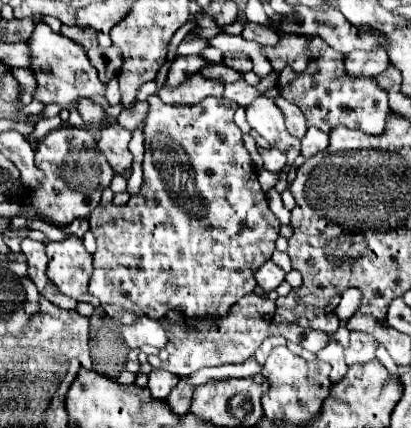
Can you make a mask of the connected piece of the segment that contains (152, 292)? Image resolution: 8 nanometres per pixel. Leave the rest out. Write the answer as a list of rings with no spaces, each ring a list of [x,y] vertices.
[[[157,95],[147,97],[147,115],[143,117],[143,135],[145,135],[145,159],[143,159],[143,185],[141,191],[137,195],[131,195],[127,205],[99,205],[93,209],[91,217],[89,217],[89,225],[91,231],[97,237],[97,251],[93,253],[93,265],[95,271],[91,275],[91,283],[89,283],[89,293],[95,295],[101,301],[101,307],[105,309],[105,313],[115,319],[121,321],[125,325],[131,325],[133,321],[137,321],[137,317],[147,315],[151,319],[163,319],[163,311],[179,311],[189,327],[193,331],[215,331],[217,327],[217,319],[225,317],[225,313],[229,313],[231,305],[237,303],[241,297],[255,293],[257,289],[257,281],[253,277],[253,273],[271,259],[273,251],[275,251],[275,239],[279,235],[279,221],[273,215],[273,211],[269,209],[269,203],[265,199],[265,193],[261,191],[261,185],[257,181],[257,173],[251,169],[251,159],[249,153],[243,147],[243,135],[239,131],[239,127],[233,123],[233,113],[237,111],[237,103],[223,99],[223,97],[205,97],[201,103],[193,105],[193,107],[173,107],[173,105],[165,105]]]

